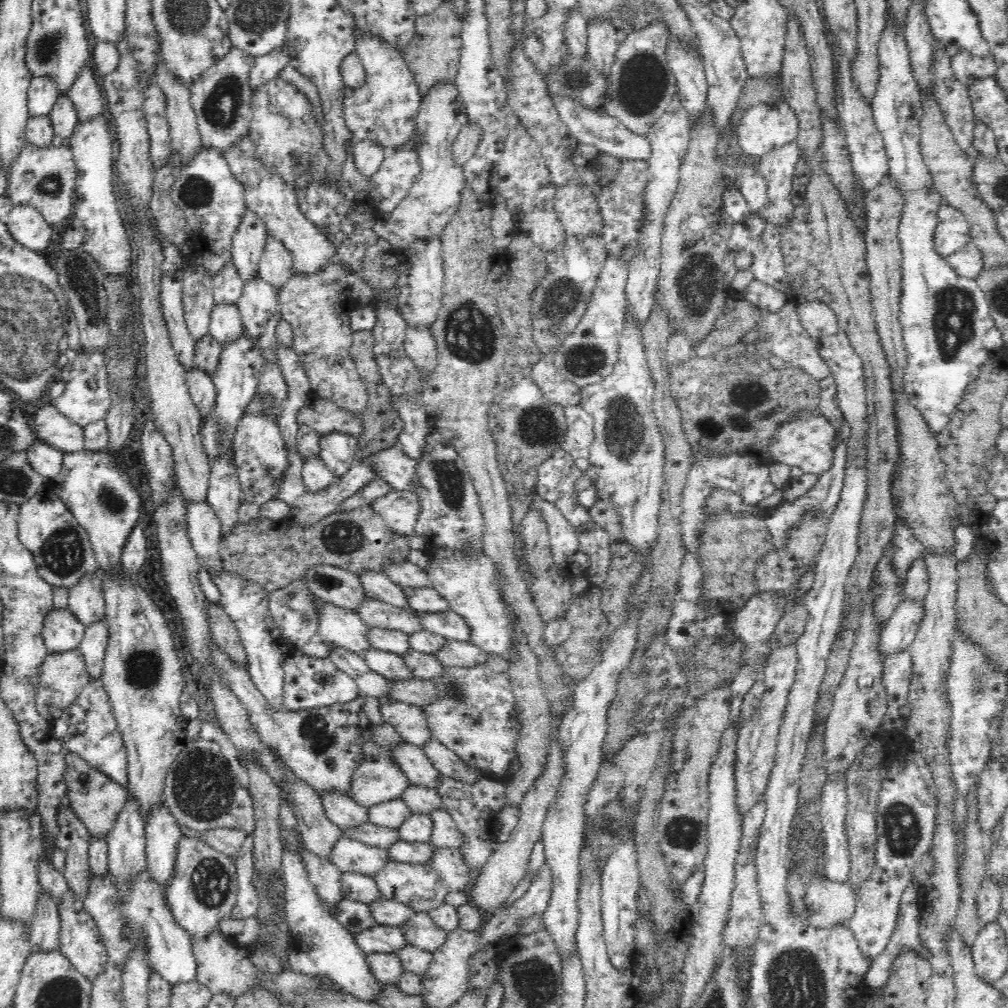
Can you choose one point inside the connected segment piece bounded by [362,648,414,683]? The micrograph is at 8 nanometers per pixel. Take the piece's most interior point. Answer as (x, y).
(391, 666)

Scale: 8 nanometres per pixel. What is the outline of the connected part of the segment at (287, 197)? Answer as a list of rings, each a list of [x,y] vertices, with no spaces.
[[[249,136],[244,137],[240,144],[232,145],[232,148],[223,154],[234,179],[244,186],[246,192],[246,205],[250,208],[266,226],[267,233],[274,235],[284,243],[284,247],[290,250],[293,260],[293,270],[301,276],[308,276],[314,271],[324,268],[325,264],[336,260],[334,243],[328,238],[326,229],[316,229],[306,215],[298,207],[295,190],[281,180],[271,168],[265,165],[256,155],[256,148]]]

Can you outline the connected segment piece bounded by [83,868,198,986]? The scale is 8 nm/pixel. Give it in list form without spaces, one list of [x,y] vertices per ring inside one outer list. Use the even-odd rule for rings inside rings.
[[[144,868],[134,884],[130,884],[130,892],[121,894],[115,876],[109,872],[106,876],[93,876],[90,872],[90,886],[84,896],[84,909],[98,925],[102,946],[106,947],[108,962],[123,967],[129,952],[142,943],[146,949],[146,958],[151,971],[158,972],[172,986],[197,980],[197,966],[192,948],[191,936],[175,921],[167,904],[166,896],[161,896],[159,886],[151,879]],[[124,899],[122,904],[119,900]]]

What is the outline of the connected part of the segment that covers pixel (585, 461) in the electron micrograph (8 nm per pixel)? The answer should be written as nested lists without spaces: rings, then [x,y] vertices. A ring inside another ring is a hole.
[[[579,404],[565,406],[568,429],[561,448],[575,460],[575,465],[585,473],[589,468],[589,454],[594,440],[594,420]]]

